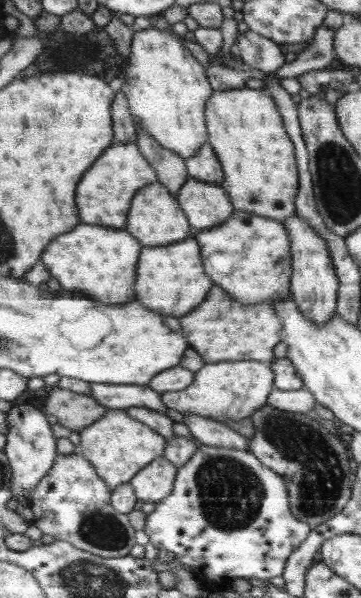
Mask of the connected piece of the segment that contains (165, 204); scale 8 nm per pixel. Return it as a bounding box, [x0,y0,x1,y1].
[125,181,192,246]

